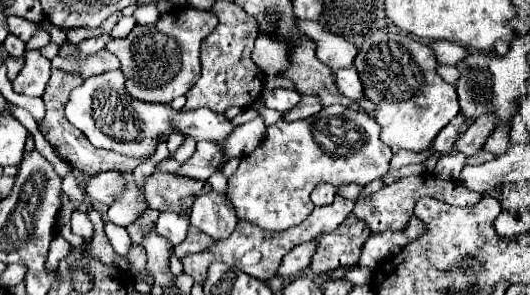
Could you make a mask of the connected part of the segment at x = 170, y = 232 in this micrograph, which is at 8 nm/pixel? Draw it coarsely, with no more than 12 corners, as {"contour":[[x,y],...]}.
{"contour":[[161,213],[157,231],[171,245],[187,235],[187,219]]}

